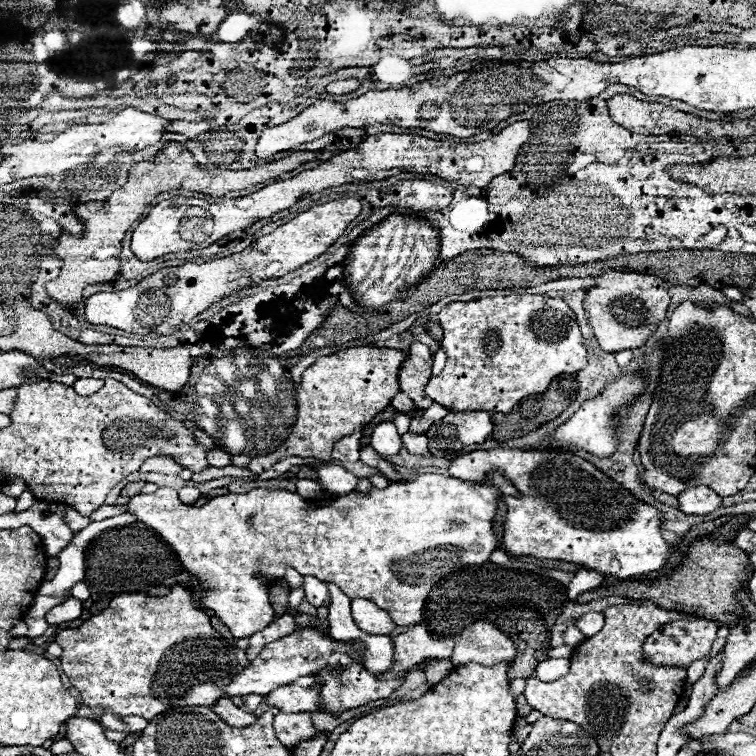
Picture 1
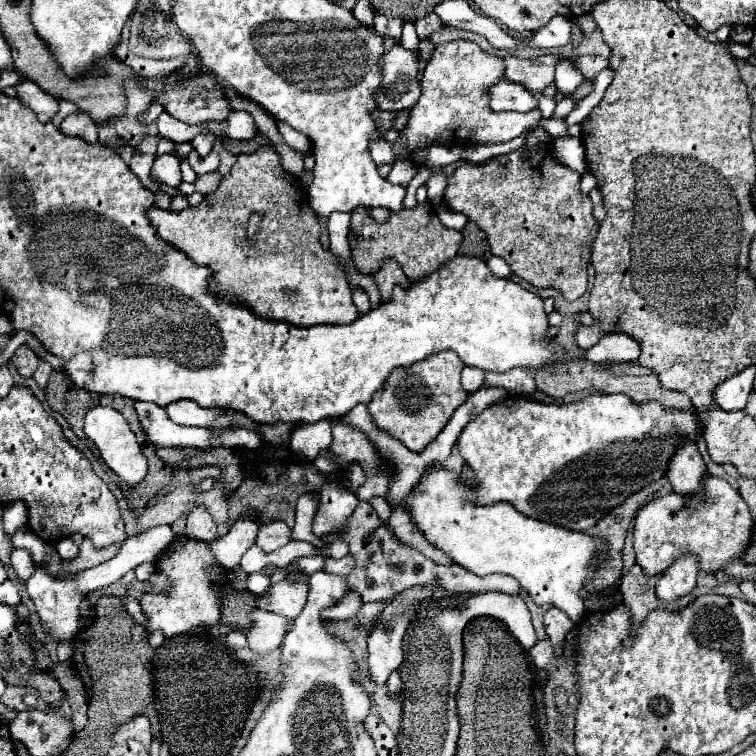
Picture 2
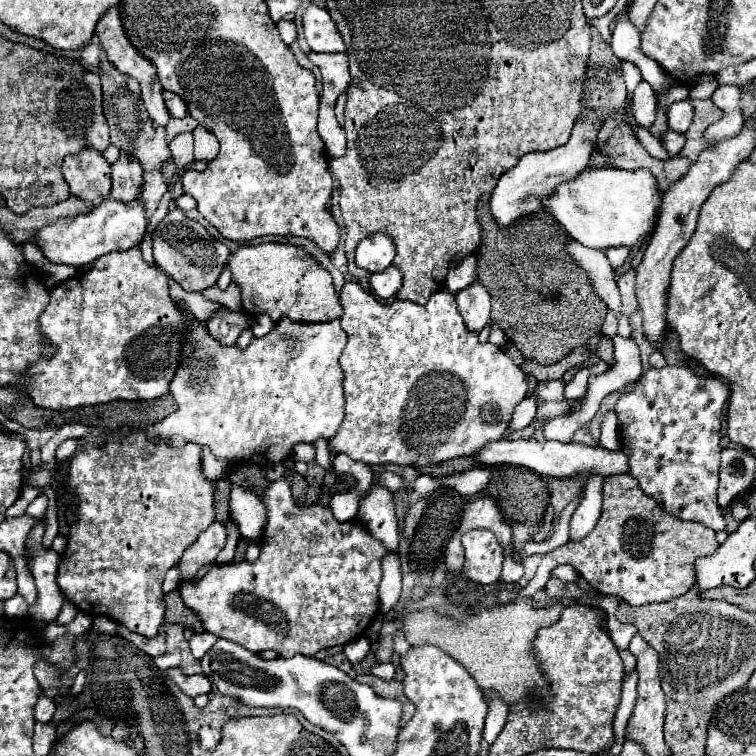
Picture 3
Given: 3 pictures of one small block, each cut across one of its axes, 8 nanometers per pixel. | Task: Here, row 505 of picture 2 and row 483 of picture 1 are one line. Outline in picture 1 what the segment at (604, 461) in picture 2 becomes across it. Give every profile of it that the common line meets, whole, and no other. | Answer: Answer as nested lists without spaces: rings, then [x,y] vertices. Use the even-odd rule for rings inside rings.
[[[492,448],[462,454],[452,460],[450,476],[486,484],[492,474],[502,474],[514,484],[518,496],[502,496],[506,502],[506,520],[502,532],[502,550],[510,556],[534,556],[542,560],[564,560],[580,564],[604,576],[630,578],[660,570],[670,558],[670,546],[662,538],[662,512],[634,498],[632,492],[596,470],[594,464],[568,450],[524,450],[524,448]]]

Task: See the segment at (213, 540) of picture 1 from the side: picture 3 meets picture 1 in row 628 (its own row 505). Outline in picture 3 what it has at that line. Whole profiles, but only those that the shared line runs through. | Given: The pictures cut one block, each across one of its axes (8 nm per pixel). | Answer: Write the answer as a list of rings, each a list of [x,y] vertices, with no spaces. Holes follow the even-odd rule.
[[[234,486],[230,494],[230,516],[238,524],[242,538],[256,540],[262,536],[266,524],[266,510],[258,494],[244,490],[242,486]]]

